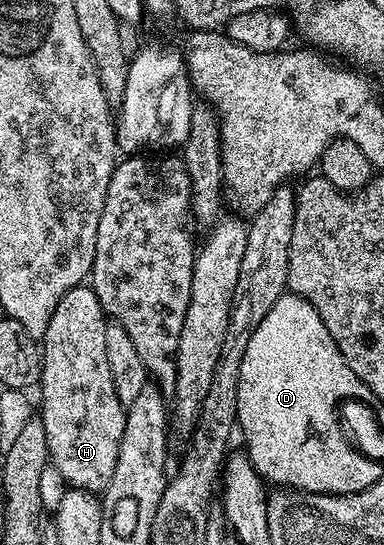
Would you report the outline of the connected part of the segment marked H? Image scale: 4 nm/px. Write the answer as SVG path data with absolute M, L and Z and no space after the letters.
M79 285L71 289L56 305L52 321L48 321L48 329L40 340L42 353L40 418L44 425L44 433L48 437L49 462L66 478L71 488L91 493L105 491L112 481L112 473L118 464L120 437L124 437L126 420L126 407L117 396L112 372L109 369L105 345L107 324L108 316L102 310L94 288L89 285Z

